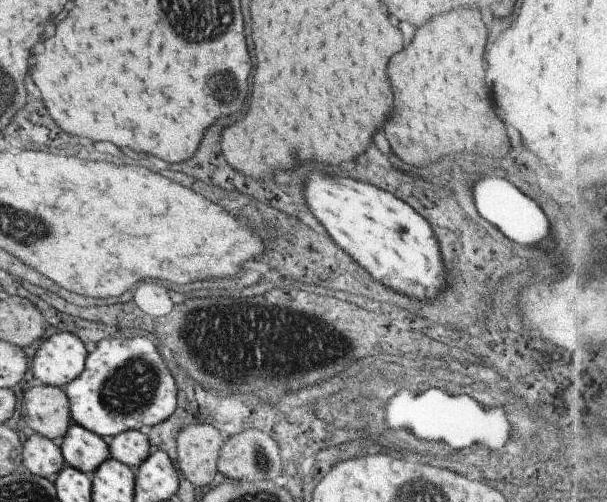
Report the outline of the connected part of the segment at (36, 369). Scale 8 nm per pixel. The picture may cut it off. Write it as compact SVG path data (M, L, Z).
M48 334L31 360L32 374L44 385L60 387L70 384L84 372L88 353L78 335Z

